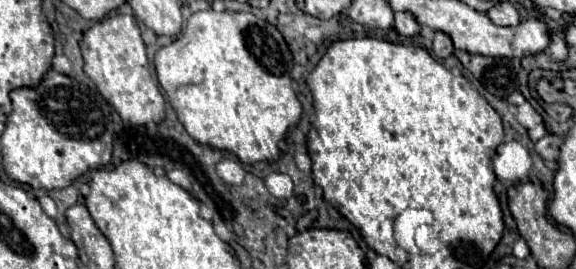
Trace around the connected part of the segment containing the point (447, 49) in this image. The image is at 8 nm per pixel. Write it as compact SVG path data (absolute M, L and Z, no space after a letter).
M438 31L438 33L436 33L436 37L434 37L434 41L432 41L432 49L434 49L436 57L440 57L440 59L450 57L450 55L454 53L452 39L450 39L446 33L442 33L442 31Z

